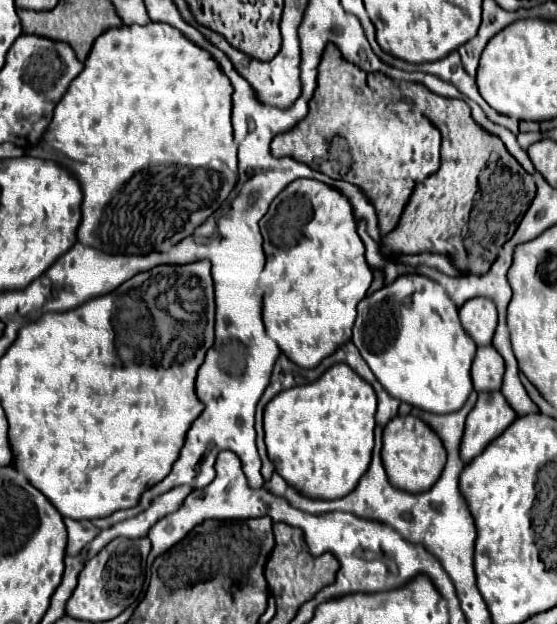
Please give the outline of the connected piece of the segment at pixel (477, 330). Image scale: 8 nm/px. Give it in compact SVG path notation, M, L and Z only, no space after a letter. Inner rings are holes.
M473 298L459 308L459 318L463 330L473 338L477 346L489 346L495 326L497 310L489 298Z

